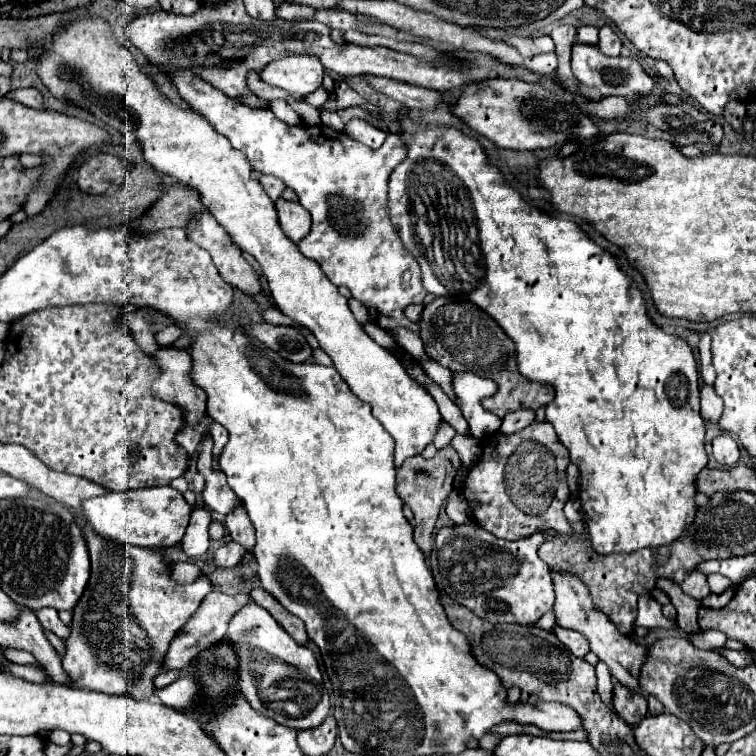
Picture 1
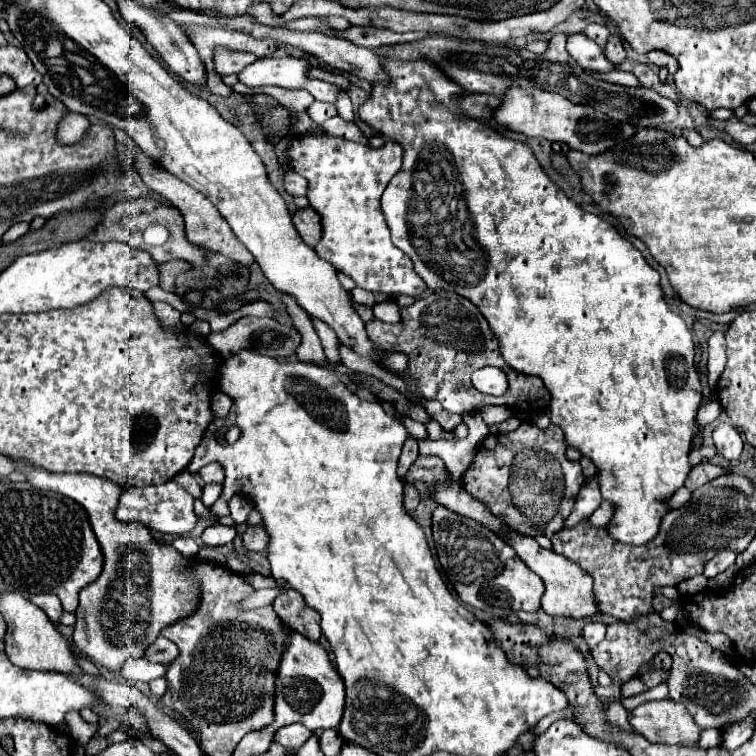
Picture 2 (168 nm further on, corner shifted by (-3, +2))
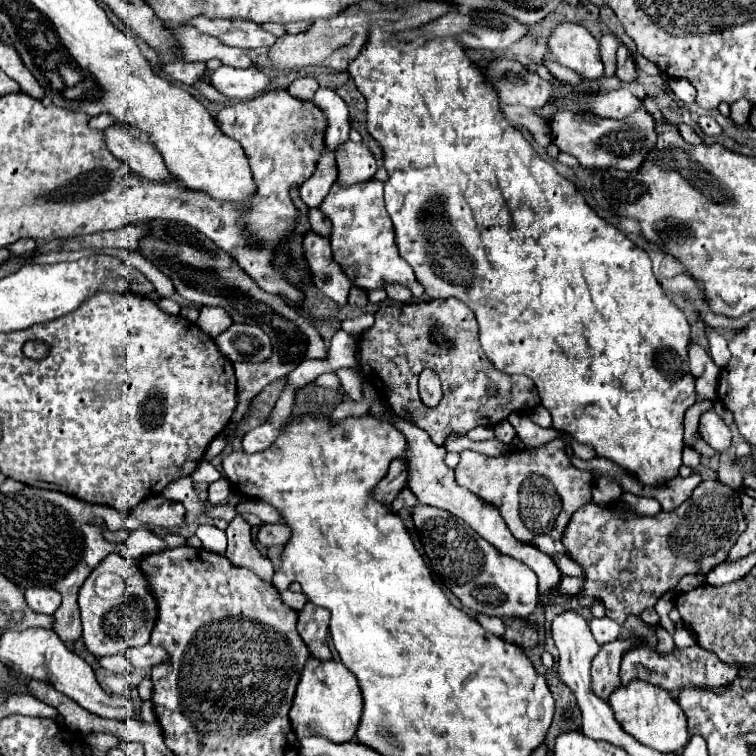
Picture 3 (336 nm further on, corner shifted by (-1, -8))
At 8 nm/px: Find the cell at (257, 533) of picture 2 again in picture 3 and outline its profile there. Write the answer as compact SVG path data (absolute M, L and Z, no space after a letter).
M278 522L278 524L262 524L262 528L258 530L258 542L266 548L270 546L276 546L276 544L286 544L288 542L288 526Z

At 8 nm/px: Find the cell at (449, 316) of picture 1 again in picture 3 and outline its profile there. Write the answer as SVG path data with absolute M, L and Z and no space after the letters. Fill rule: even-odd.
M446 298L446 300L418 300L418 302L406 302L406 304L390 304L390 306L382 306L374 316L376 316L374 326L358 338L360 370L374 388L378 386L378 390L382 390L382 396L386 404L390 406L390 410L394 410L396 416L408 416L418 428L426 430L436 446L444 446L448 434L466 434L468 430L480 424L494 426L500 420L508 418L512 412L528 414L532 412L532 408L540 404L534 382L518 384L516 382L518 376L500 374L492 366L492 362L486 358L478 342L478 324L476 324L474 312L460 300ZM424 368L434 370L442 380L444 398L436 408L424 406L418 396L418 376ZM488 384L498 386L496 396L488 394Z

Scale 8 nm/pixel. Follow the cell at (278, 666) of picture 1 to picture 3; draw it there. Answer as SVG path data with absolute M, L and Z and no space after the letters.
M310 658L296 688L294 704L290 710L290 722L298 738L318 734L336 744L350 742L360 724L362 702L364 700L358 680L356 676L352 676L352 672L348 672L348 668L344 668L342 662L320 662L316 658Z

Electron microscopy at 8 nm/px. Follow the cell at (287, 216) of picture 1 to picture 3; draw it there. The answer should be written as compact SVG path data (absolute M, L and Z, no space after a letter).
M308 232L304 236L304 256L308 262L308 270L312 274L314 286L324 296L344 306L348 302L346 298L352 288L352 282L348 280L348 276L344 276L342 268L336 266L336 262L332 262L330 240L314 232Z

